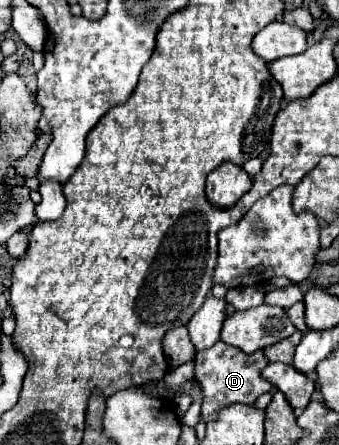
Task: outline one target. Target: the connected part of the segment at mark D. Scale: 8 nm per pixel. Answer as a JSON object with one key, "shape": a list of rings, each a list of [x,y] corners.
{"shape":[[[217,341],[213,347],[203,349],[201,353],[197,351],[195,355],[195,381],[201,387],[203,393],[203,403],[201,403],[201,413],[203,421],[211,421],[217,417],[219,409],[225,409],[227,405],[233,403],[243,403],[243,405],[253,405],[259,395],[271,393],[273,385],[261,377],[261,371],[267,367],[267,357],[263,351],[255,351],[251,355]]]}

